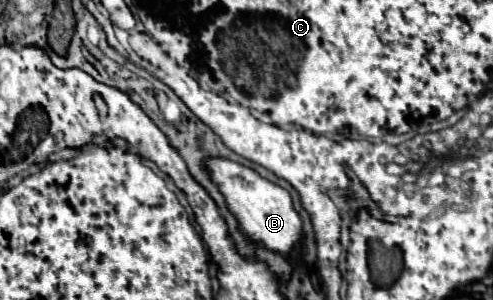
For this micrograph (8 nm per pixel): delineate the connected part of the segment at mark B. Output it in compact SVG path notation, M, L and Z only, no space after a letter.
M215 157L215 159L207 159L205 163L211 171L211 179L219 185L233 213L241 213L241 225L247 237L271 251L291 255L301 237L301 217L293 209L291 195L283 187L257 175L253 169L233 163L229 159Z

